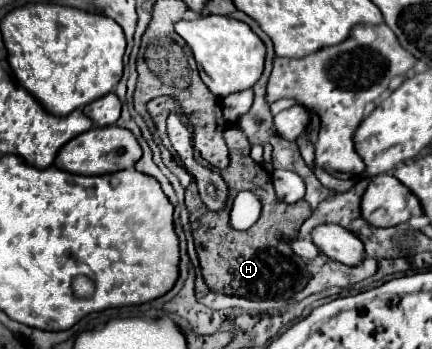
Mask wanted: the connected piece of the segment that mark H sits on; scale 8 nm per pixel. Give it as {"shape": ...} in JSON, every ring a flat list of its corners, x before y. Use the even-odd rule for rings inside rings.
{"shape":[[236,126,228,128,224,132,224,140,230,150,230,166,226,170,218,170,208,164,208,168,218,172,228,184,230,198,226,206,220,212,212,212,200,200,196,182,190,182,186,188,186,208,190,214,190,226,196,244,196,254,200,258,202,276,210,286,210,290,220,294,246,296,250,300,270,300,270,298,288,300,292,294,300,292,310,278,306,264,302,260,296,260,294,252,290,250,290,240,298,234,300,224,312,214,312,208,308,206,306,200,298,200,296,204,286,204,276,198,268,170,250,158,250,142,240,128],[234,190,252,190,262,202,262,214,258,222,244,232,232,230,228,224]]}

